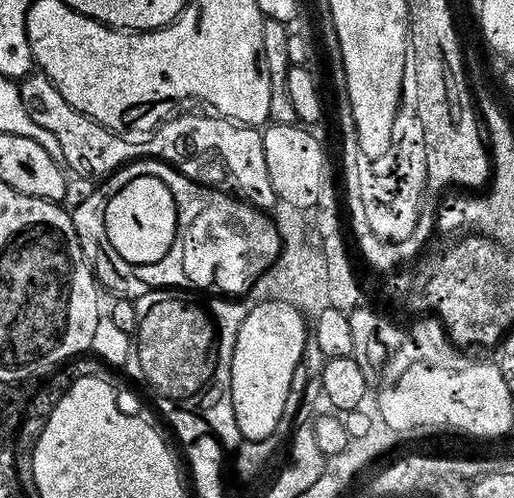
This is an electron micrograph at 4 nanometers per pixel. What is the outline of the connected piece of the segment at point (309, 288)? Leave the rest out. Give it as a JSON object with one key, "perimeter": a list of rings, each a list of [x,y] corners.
{"perimeter":[[[277,200],[270,216],[279,232],[281,242],[280,254],[277,256],[275,262],[259,276],[253,285],[253,293],[256,292],[255,299],[257,301],[270,300],[286,302],[310,316],[311,314],[314,314],[313,316],[325,315],[331,309],[329,304],[330,297],[326,262],[321,251],[314,244],[312,246],[308,242],[308,230],[310,234],[310,226],[307,213],[303,209],[291,205],[290,202]]]}

